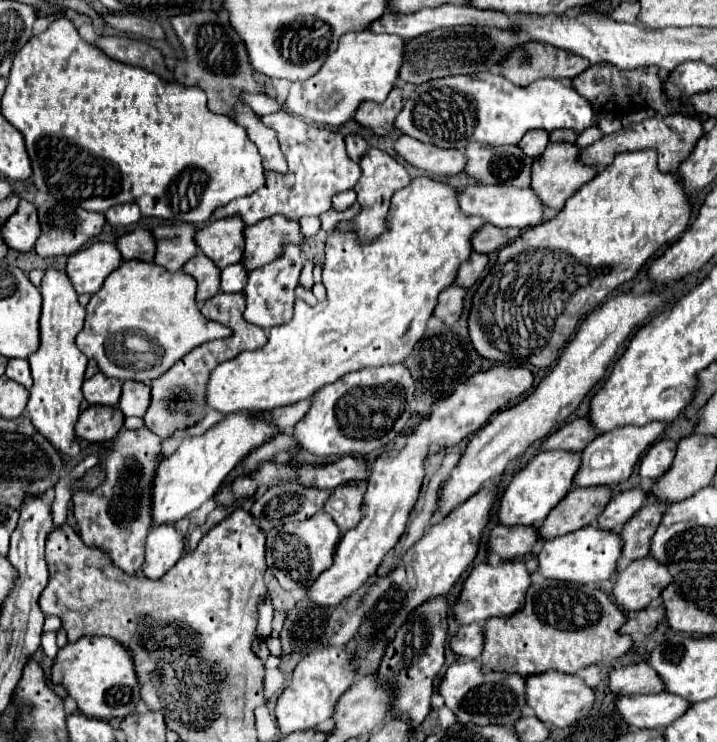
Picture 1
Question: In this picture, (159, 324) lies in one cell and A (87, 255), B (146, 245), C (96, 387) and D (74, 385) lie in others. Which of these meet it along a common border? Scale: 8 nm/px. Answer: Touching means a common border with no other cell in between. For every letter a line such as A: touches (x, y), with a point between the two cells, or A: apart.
A: touches (107, 277)
B: touches (138, 259)
C: touches (110, 376)
D: touches (78, 333)

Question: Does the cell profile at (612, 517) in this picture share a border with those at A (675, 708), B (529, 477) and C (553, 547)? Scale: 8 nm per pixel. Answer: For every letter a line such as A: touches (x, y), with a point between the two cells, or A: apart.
A: apart
B: apart
C: touches (606, 529)

